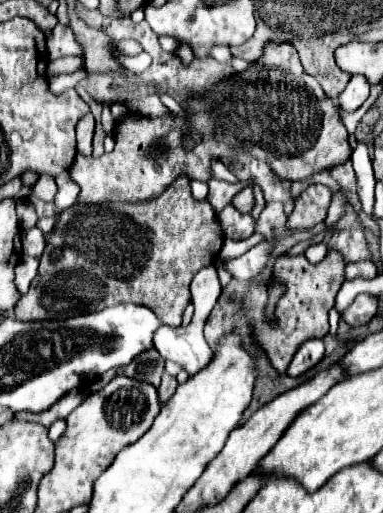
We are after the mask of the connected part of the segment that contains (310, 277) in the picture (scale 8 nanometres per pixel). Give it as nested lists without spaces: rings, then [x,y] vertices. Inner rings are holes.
[[[335,249],[327,251],[325,259],[317,265],[309,263],[305,255],[295,257],[277,257],[273,265],[273,273],[267,281],[255,281],[249,285],[243,301],[243,309],[249,315],[249,327],[251,327],[251,339],[257,341],[257,345],[267,353],[271,365],[277,369],[277,373],[285,373],[295,351],[301,343],[309,339],[323,339],[329,333],[329,321],[327,313],[335,305],[335,295],[345,281],[343,277],[345,261],[343,255]],[[279,281],[285,285],[285,293],[279,297],[275,311],[271,315],[265,313],[267,299],[269,299],[269,283]]]

